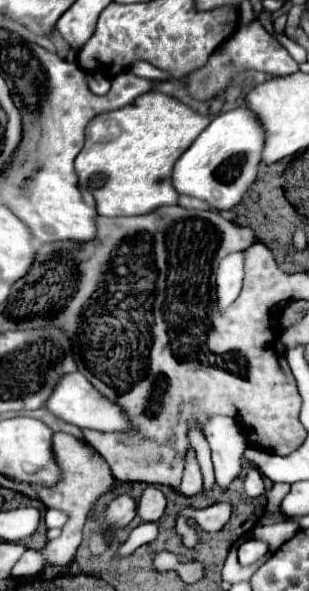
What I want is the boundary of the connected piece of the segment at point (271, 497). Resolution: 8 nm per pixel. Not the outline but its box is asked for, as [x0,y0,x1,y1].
[267,483,290,513]

